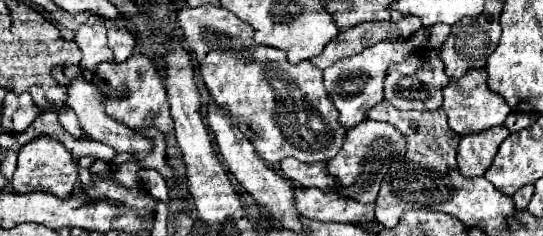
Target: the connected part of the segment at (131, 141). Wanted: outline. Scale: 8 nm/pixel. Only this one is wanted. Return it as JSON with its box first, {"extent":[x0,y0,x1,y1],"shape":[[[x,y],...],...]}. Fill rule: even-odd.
{"extent":[54,67,154,153],"shape":[[[60,67],[54,69],[54,77],[56,77],[56,81],[60,81],[62,85],[68,87],[68,99],[66,99],[66,105],[68,105],[70,109],[74,109],[74,113],[78,115],[80,127],[84,129],[86,135],[90,135],[92,139],[96,139],[96,141],[100,141],[100,143],[110,145],[116,153],[150,153],[150,151],[152,151],[154,141],[152,141],[150,137],[144,137],[142,133],[128,129],[124,123],[112,119],[112,117],[104,111],[106,105],[104,105],[104,97],[100,95],[98,87],[94,87],[94,85],[88,83],[88,81],[84,81],[82,77],[76,77],[76,79],[64,77],[64,73],[62,73]]]}

